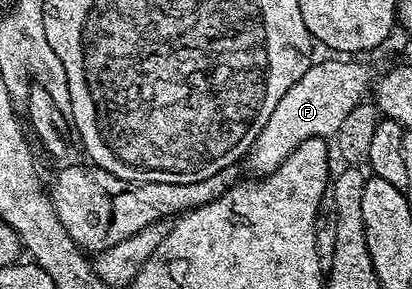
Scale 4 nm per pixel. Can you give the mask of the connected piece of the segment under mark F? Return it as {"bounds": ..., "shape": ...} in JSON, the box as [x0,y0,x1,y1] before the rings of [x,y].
{"bounds":[247,59,370,175],"shape":[[[333,59],[337,61],[321,61],[309,66],[309,70],[302,75],[299,83],[279,99],[275,111],[271,111],[271,119],[267,119],[267,127],[259,131],[252,149],[247,154],[249,169],[257,175],[268,175],[279,168],[283,159],[299,147],[307,139],[332,138],[343,127],[343,121],[347,115],[354,111],[355,107],[366,100],[365,92],[370,92],[369,69],[360,65],[357,59]]]}

